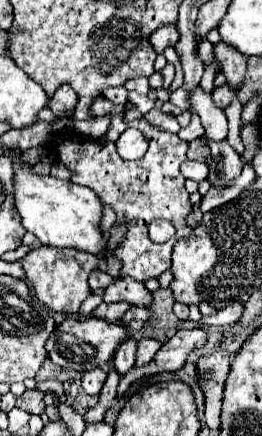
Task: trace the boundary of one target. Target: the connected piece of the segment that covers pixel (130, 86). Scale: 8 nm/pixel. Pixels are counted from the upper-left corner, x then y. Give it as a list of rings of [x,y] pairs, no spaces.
[[[146,77],[130,79],[124,87],[126,87],[128,91],[138,91],[138,93],[142,93],[142,95],[148,95],[148,91],[150,91],[150,85],[148,85],[148,79],[146,79]]]

